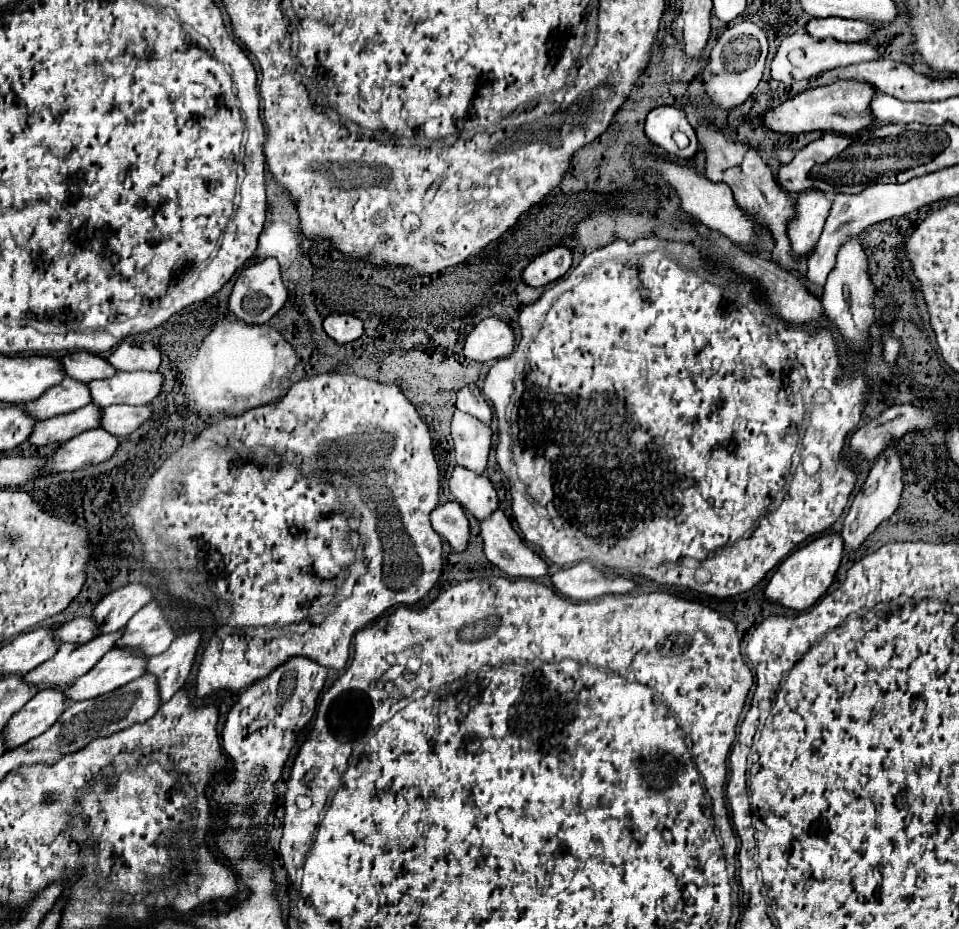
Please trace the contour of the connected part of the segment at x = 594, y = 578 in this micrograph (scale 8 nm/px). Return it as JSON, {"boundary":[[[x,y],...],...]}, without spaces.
{"boundary":[[[589,562],[557,570],[551,576],[553,588],[571,600],[593,600],[607,594],[627,594],[637,584],[627,578],[609,578],[595,570]]]}

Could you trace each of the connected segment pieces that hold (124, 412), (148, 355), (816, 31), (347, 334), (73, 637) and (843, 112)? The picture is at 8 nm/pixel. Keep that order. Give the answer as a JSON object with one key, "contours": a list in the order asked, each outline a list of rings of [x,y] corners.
{"contours":[[[[109,406],[101,408],[99,426],[109,434],[125,438],[137,430],[151,416],[149,406]]],[[[121,342],[117,350],[107,358],[107,362],[117,370],[157,370],[161,364],[159,352],[153,348],[153,344],[141,344],[133,346],[129,342]]],[[[823,18],[823,20],[809,20],[805,26],[805,32],[809,32],[813,40],[833,38],[839,42],[863,42],[875,32],[875,26],[863,20]]],[[[331,314],[325,318],[323,328],[339,344],[355,342],[363,336],[363,322],[351,314]]],[[[73,618],[71,622],[63,622],[61,626],[57,626],[57,644],[85,644],[95,636],[95,630],[97,624],[93,618]]],[[[839,80],[835,84],[821,86],[815,90],[807,90],[807,92],[797,94],[795,98],[785,100],[781,106],[763,114],[761,124],[771,132],[789,134],[789,136],[805,134],[805,132],[813,132],[813,130],[857,134],[863,128],[867,128],[873,120],[873,116],[869,112],[869,102],[871,102],[873,94],[875,94],[875,90],[865,82]]]]}

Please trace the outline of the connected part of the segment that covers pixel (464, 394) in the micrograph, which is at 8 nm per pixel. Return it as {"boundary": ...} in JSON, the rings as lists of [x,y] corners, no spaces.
{"boundary":[[[467,384],[463,388],[459,388],[457,392],[457,404],[455,404],[461,412],[471,414],[475,418],[479,418],[483,424],[491,424],[491,408],[485,402],[481,390],[477,388],[477,384]]]}

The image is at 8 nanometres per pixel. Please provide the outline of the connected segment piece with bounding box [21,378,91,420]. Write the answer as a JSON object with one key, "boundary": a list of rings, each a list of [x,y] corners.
{"boundary":[[[63,378],[61,384],[49,388],[39,400],[27,402],[21,408],[25,414],[33,416],[33,420],[45,420],[59,414],[67,414],[79,410],[91,402],[89,388],[77,380]]]}

